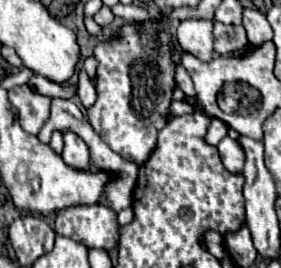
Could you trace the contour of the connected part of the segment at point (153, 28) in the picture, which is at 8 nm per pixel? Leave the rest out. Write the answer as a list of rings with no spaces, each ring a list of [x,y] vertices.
[[[154,20],[140,22],[138,26],[124,24],[116,34],[94,46],[94,58],[98,62],[94,86],[98,98],[88,108],[88,122],[116,154],[138,166],[150,158],[158,132],[168,124],[172,92],[176,88],[172,48],[170,32]]]

